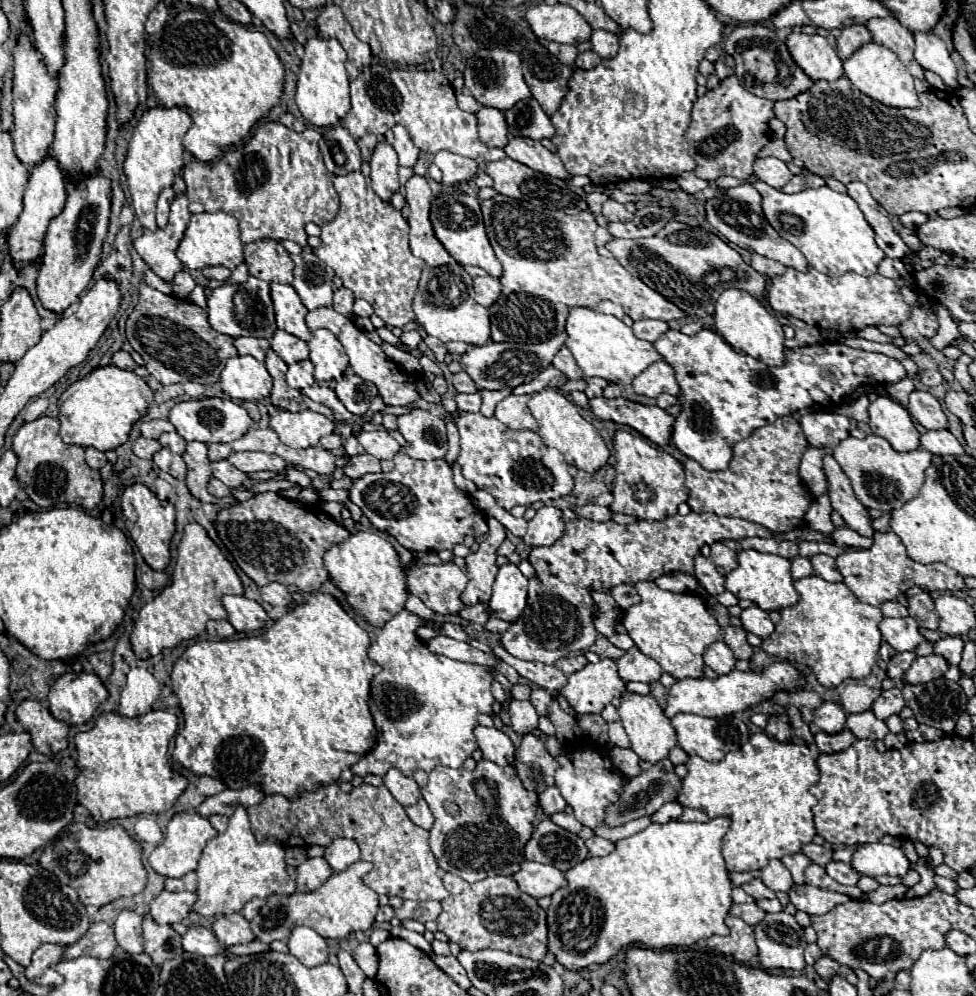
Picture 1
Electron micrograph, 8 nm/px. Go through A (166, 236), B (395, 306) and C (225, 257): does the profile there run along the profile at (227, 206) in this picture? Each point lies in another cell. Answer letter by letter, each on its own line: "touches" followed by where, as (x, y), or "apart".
A: touches (187, 202)
B: touches (339, 202)
C: touches (235, 219)

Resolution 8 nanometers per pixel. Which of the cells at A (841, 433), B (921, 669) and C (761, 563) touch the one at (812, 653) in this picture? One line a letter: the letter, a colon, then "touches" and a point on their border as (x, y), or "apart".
A: apart
B: apart
C: touches (796, 601)

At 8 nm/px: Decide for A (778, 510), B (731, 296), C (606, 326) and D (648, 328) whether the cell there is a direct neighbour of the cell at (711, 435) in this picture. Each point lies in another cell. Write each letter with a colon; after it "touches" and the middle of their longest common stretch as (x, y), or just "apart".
A: touches (734, 445)
B: touches (747, 353)
C: touches (657, 351)
D: touches (661, 336)

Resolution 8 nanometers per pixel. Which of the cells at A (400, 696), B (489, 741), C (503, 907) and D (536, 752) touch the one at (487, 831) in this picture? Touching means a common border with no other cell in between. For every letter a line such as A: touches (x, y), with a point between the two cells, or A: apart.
A: touches (444, 765)
B: touches (495, 762)
C: touches (479, 880)
D: touches (520, 781)

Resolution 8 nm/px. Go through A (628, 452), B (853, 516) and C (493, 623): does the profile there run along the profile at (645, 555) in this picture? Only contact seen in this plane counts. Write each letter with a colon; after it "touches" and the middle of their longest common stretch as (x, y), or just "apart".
A: touches (658, 519)
B: touches (857, 532)
C: touches (507, 628)

